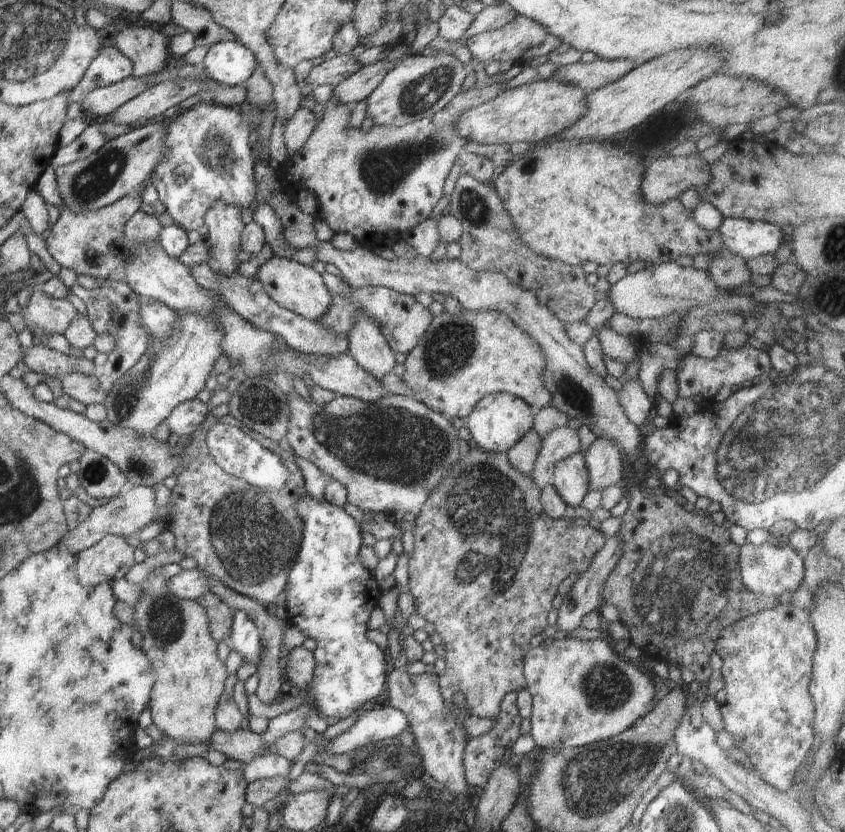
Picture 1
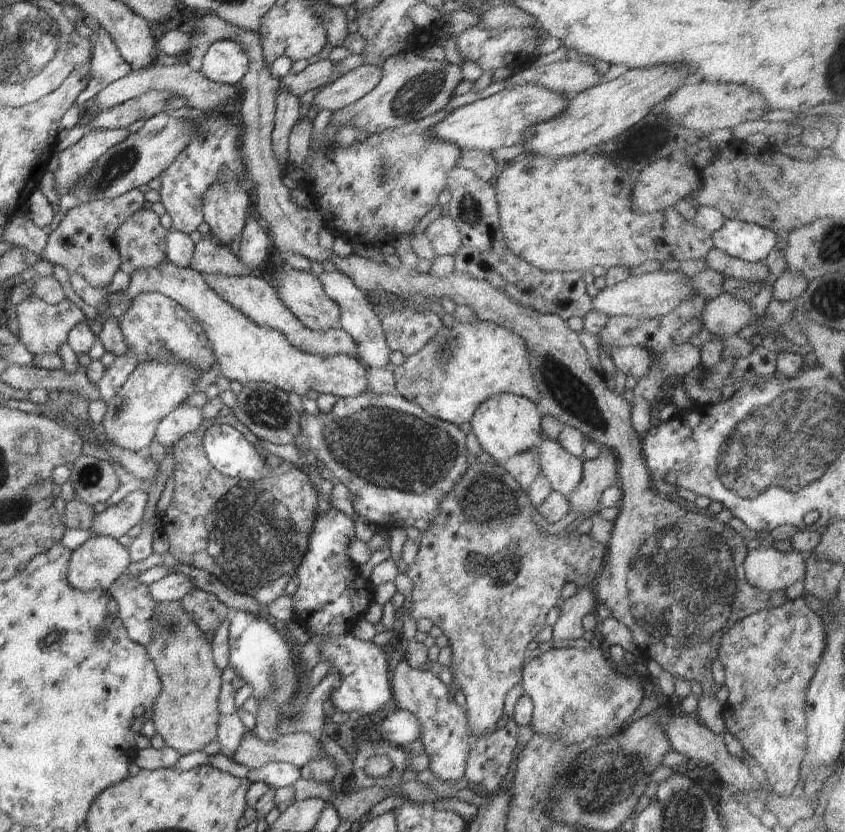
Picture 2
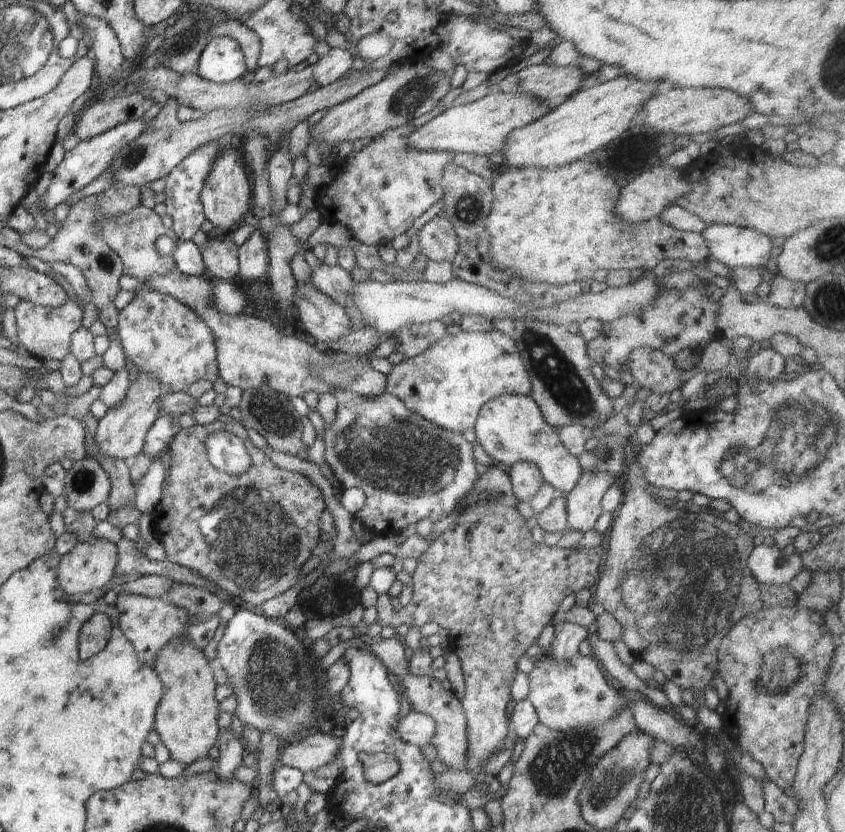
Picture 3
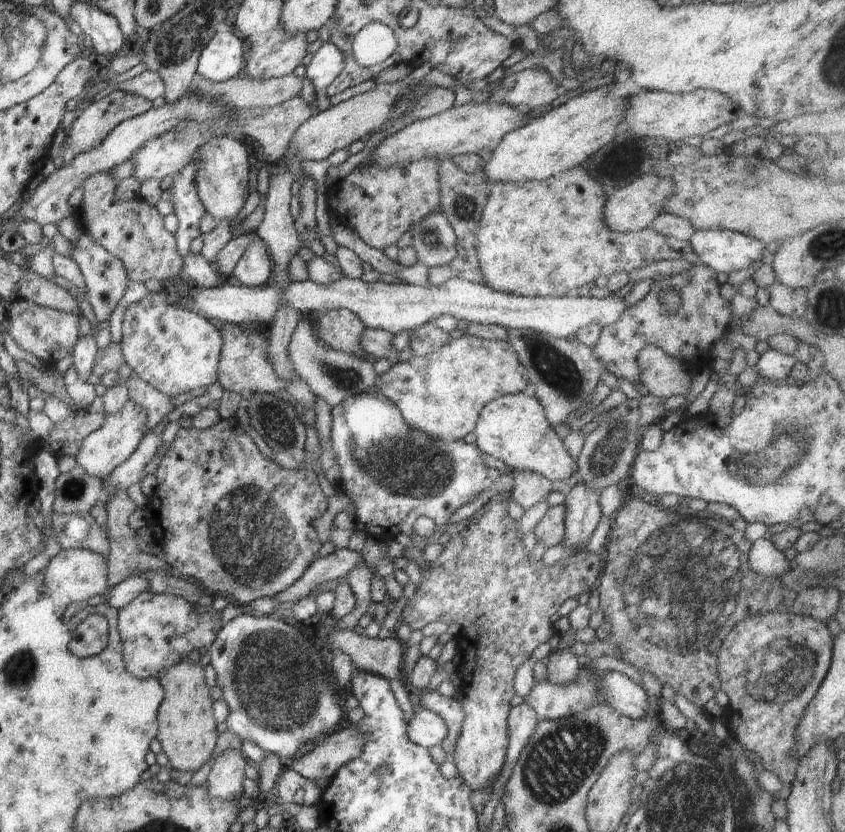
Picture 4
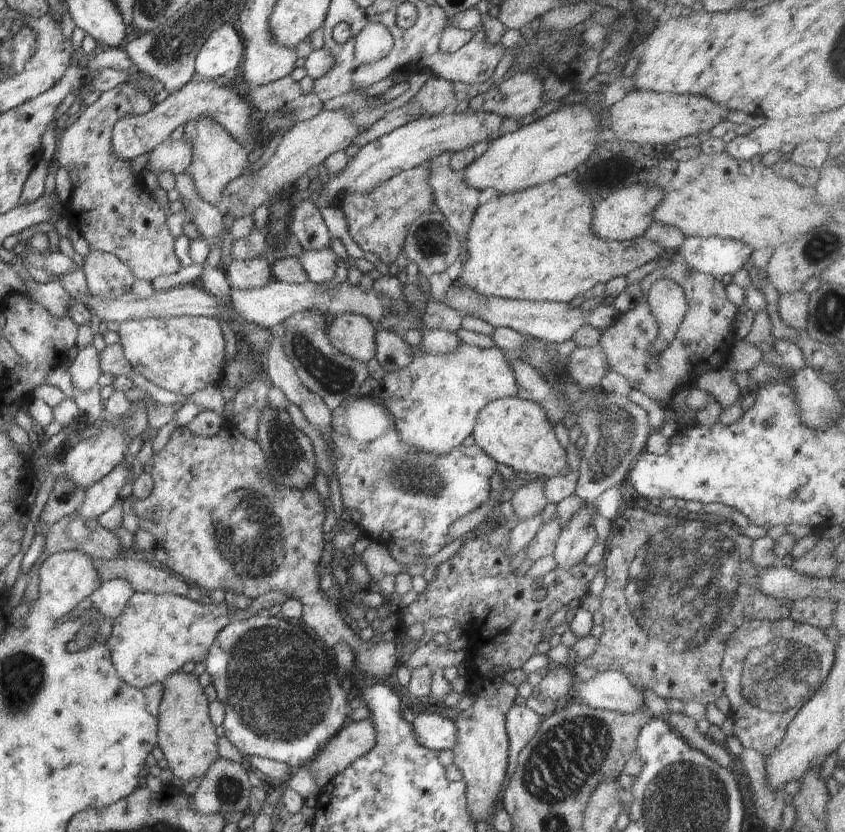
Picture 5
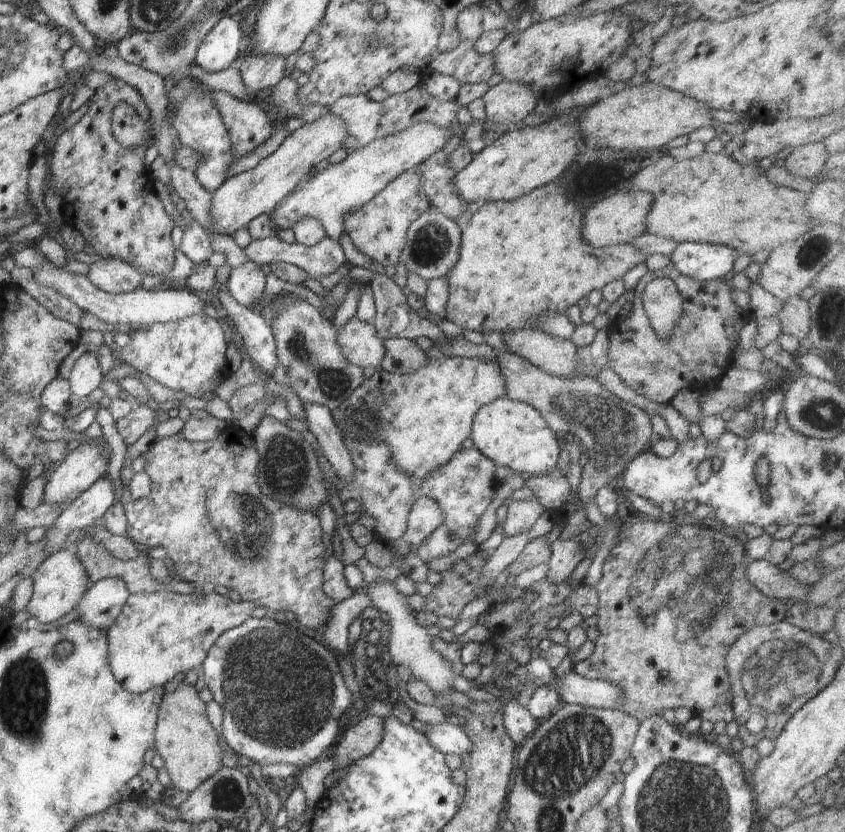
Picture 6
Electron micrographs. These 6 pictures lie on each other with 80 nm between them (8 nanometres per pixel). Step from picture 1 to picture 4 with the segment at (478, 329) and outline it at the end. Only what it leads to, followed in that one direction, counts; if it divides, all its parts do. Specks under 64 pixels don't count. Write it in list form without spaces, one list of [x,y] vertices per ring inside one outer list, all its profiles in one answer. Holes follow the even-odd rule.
[[[462,335],[430,354],[414,355],[409,361],[392,366],[387,373],[379,376],[374,392],[394,401],[411,427],[445,441],[453,441],[474,432],[480,411],[486,403],[502,395],[524,393],[532,396],[533,386],[523,377],[517,352],[509,341]]]

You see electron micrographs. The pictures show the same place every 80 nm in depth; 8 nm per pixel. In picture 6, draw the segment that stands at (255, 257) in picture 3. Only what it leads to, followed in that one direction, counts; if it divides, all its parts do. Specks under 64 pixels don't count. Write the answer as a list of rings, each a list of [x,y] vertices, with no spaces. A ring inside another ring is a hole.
[[[246,261],[234,266],[229,272],[227,289],[242,306],[250,309],[261,298],[266,286],[266,277],[255,262]]]

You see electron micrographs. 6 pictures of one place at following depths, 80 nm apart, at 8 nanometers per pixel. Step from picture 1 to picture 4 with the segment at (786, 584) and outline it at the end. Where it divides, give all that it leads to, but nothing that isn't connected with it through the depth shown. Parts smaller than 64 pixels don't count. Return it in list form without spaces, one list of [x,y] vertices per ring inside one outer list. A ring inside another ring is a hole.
[[[763,538],[752,542],[749,565],[754,572],[768,578],[783,577],[792,568],[796,568],[794,560],[788,559],[771,540]]]

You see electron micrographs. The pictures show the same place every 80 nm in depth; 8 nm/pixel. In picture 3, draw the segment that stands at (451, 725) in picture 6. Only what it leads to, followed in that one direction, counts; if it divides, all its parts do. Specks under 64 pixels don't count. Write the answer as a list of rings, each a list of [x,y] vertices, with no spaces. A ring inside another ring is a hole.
[[[410,711],[399,718],[395,731],[405,743],[421,747],[428,744],[429,738],[435,733],[435,723],[428,715]]]

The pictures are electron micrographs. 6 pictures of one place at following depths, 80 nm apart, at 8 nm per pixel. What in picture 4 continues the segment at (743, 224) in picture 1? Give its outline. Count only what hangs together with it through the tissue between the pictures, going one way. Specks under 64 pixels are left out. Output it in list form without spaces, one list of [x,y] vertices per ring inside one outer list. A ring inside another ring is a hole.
[[[728,229],[696,231],[688,240],[701,264],[717,273],[753,270],[761,265],[767,247],[757,238]]]

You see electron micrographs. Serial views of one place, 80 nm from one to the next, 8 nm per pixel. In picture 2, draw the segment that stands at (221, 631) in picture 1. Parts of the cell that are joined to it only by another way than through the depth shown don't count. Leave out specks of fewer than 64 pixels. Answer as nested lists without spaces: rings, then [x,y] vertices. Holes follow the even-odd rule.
[[[196,588],[178,602],[195,616],[205,634],[215,634],[220,623],[233,612],[211,592]]]

